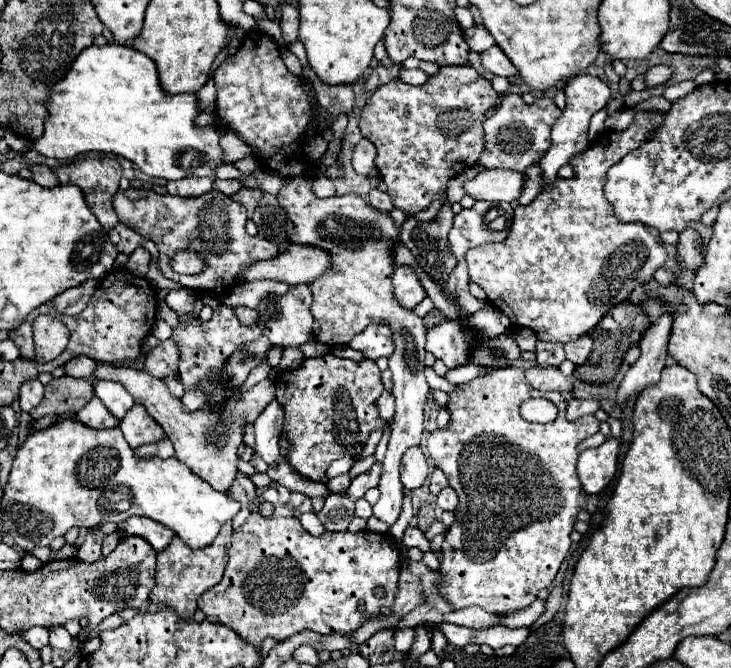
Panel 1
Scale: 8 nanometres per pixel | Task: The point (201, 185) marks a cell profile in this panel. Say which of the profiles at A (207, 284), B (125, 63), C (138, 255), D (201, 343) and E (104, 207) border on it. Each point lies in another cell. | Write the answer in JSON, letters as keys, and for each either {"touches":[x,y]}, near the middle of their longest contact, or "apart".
{"A":{"touches":[190,196]},"B":{"touches":[191,176]},"C":"apart","D":"apart","E":"apart"}

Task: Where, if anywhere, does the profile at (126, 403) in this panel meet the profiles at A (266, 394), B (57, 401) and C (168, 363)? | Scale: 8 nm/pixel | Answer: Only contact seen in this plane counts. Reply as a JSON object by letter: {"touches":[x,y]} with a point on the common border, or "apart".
{"A":{"touches":[121,383]},"B":{"touches":[92,386]},"C":"apart"}

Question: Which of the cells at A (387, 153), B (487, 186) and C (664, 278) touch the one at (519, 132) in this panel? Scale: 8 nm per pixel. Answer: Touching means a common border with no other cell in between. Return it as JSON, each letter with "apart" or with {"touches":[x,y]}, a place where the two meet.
{"A":{"touches":[483,139]},"B":{"touches":[503,168]},"C":"apart"}

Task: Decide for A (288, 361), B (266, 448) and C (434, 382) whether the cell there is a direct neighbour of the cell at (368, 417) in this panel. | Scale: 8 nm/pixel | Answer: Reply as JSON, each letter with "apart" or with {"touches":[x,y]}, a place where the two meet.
{"A":{"touches":[293,369]},"B":{"touches":[283,412]},"C":"apart"}

